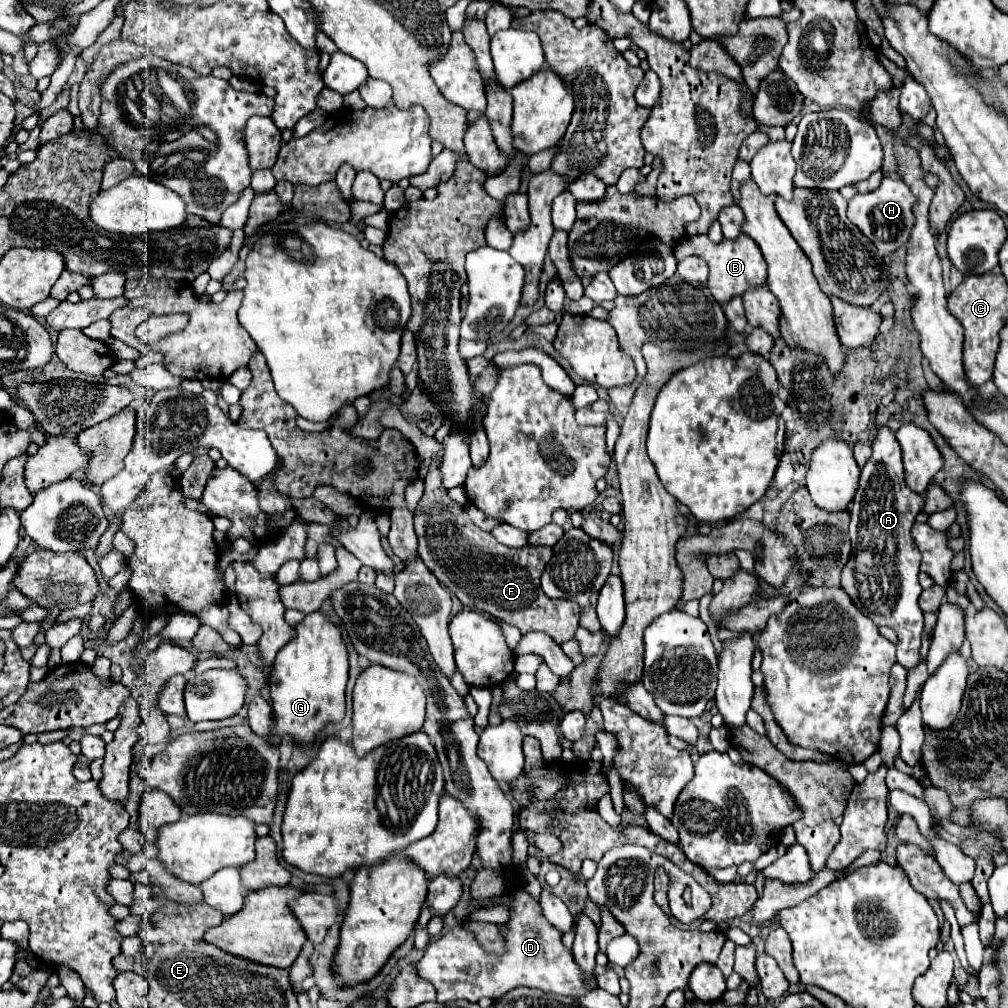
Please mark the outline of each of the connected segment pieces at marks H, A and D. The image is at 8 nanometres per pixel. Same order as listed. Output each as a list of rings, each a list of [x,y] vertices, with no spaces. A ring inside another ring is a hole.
[[[883,177],[879,189],[865,195],[855,195],[849,201],[847,217],[865,233],[865,237],[871,239],[871,243],[881,253],[887,253],[887,251],[897,251],[899,247],[907,245],[911,229],[915,225],[915,215],[913,215],[915,205],[917,205],[917,197],[911,193],[909,185],[903,179]]]
[[[887,425],[877,427],[871,449],[873,455],[861,471],[859,489],[849,507],[853,557],[841,573],[841,587],[861,609],[861,613],[865,613],[875,625],[891,627],[897,633],[897,663],[905,669],[913,669],[921,663],[919,647],[923,611],[917,605],[921,593],[921,585],[917,581],[921,553],[911,535],[911,527],[923,509],[925,499],[907,487],[901,447],[895,433]]]
[[[517,883],[517,899],[503,899],[501,895],[499,901],[491,901],[487,907],[493,905],[509,907],[509,921],[499,925],[499,935],[505,941],[503,955],[487,953],[475,935],[465,929],[465,925],[455,925],[451,935],[445,933],[441,939],[431,941],[425,949],[425,955],[415,965],[417,975],[435,987],[437,1001],[445,1003],[453,999],[467,999],[477,1003],[481,997],[497,999],[509,989],[521,985],[569,997],[581,997],[597,987],[595,979],[587,979],[587,985],[583,983],[581,971],[577,969],[571,951],[561,941],[563,933],[543,917],[539,901],[525,893],[521,883]]]

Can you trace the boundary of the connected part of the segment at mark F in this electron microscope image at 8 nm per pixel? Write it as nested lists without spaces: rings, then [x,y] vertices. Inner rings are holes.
[[[435,461],[429,467],[425,491],[415,509],[415,533],[419,537],[421,561],[465,607],[485,611],[501,621],[517,625],[521,633],[543,631],[557,645],[563,645],[575,635],[579,605],[569,599],[551,599],[541,593],[539,577],[551,559],[551,547],[509,549],[491,533],[475,527],[465,507],[447,495],[441,481],[441,469]]]

